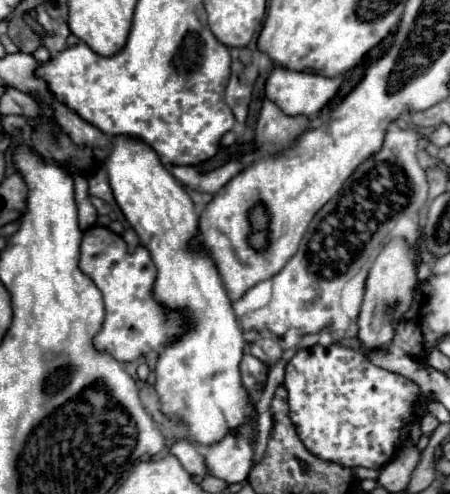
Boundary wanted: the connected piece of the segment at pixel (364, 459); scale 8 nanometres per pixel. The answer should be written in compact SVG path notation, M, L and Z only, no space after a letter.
M312 345L306 349L298 349L296 355L286 365L284 387L288 391L290 419L296 427L296 433L304 447L324 459L344 467L372 467L380 469L386 465L396 449L400 447L400 429L412 417L418 399L422 397L420 387L398 373L380 369L368 361L364 353L352 347L342 345Z

